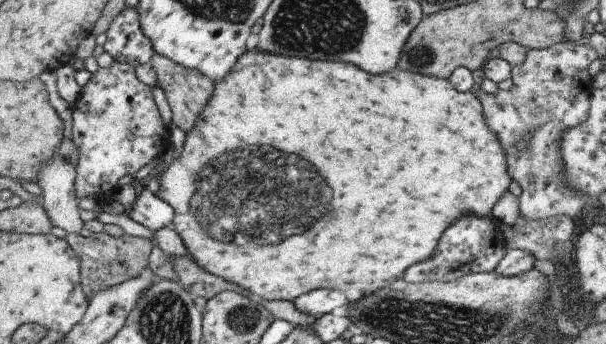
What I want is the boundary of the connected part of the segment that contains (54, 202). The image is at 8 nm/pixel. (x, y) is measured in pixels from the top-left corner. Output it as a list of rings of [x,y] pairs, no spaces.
[[[73,138],[63,139],[62,145],[54,153],[54,159],[42,167],[42,173],[38,173],[37,185],[42,189],[46,213],[54,227],[58,227],[66,233],[82,233],[84,219],[80,217],[76,187],[76,169],[80,163],[80,151],[76,147]]]

